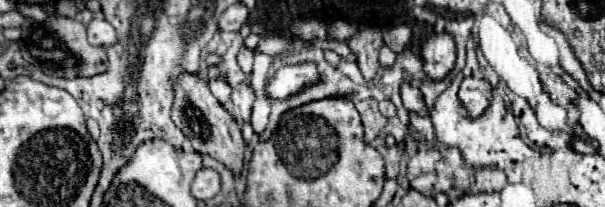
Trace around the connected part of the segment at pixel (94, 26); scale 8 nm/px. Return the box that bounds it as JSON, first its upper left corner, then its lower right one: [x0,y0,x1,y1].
[87,18,117,48]

